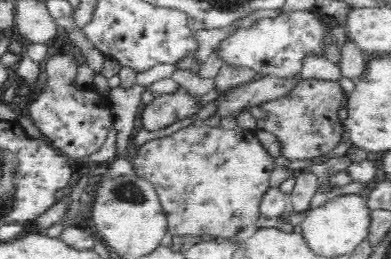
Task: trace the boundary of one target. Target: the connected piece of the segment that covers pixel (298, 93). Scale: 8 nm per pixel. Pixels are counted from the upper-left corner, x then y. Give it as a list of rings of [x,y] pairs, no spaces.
[[[307,79],[283,97],[255,105],[249,110],[255,117],[259,129],[272,132],[278,137],[282,155],[289,160],[311,159],[327,155],[341,142],[341,121],[337,110],[345,103],[345,96],[338,81],[329,79]]]

